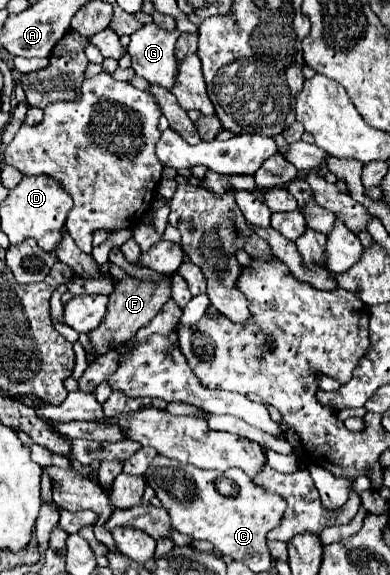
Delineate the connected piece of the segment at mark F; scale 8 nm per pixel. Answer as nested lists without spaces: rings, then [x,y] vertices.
[[[126,278],[122,280],[116,290],[110,294],[110,302],[108,302],[108,312],[104,316],[104,322],[92,330],[88,334],[92,350],[96,352],[96,356],[102,356],[110,350],[110,342],[128,342],[130,338],[134,338],[134,334],[138,332],[138,328],[146,326],[160,310],[162,306],[170,300],[170,280],[162,280],[162,282],[140,282],[136,278]]]

